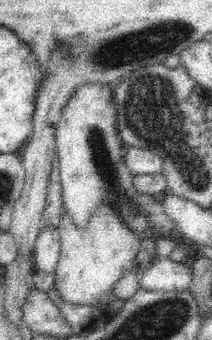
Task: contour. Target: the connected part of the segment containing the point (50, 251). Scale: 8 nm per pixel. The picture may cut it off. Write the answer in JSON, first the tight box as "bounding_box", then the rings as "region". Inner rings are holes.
{"bounding_box":[34,227,61,274],"region":[[[45,227],[40,230],[34,246],[34,265],[37,272],[55,274],[61,254],[61,241],[58,228]]]}

